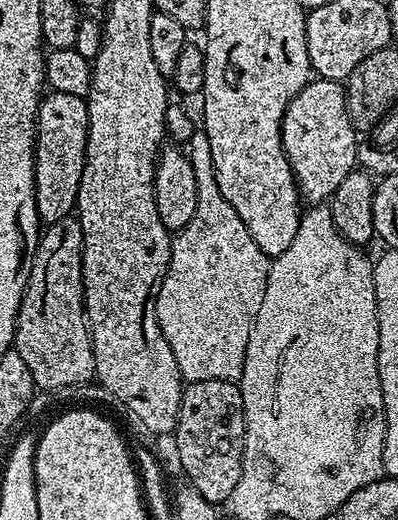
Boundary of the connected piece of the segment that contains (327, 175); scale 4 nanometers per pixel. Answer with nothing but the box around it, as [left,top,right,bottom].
[283,77,357,204]

